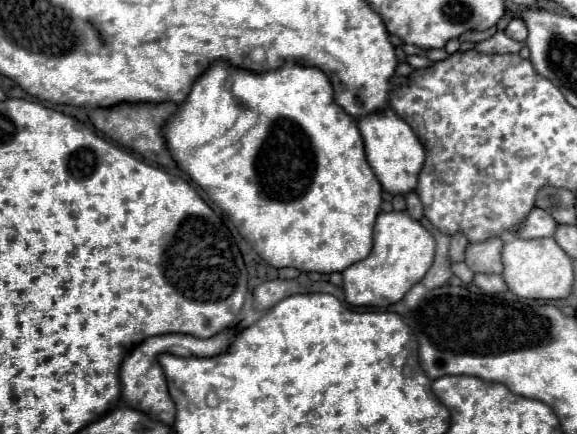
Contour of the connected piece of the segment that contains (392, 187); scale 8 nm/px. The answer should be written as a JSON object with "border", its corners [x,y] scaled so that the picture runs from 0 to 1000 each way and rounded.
{"border":[[[664,251],[664,256],[646,256],[640,265],[629,265],[619,274],[619,293],[629,311],[633,325],[633,357],[636,371],[646,389],[646,399],[653,403],[657,422],[664,426],[664,435],[671,435],[674,445],[709,445],[719,435],[723,426],[723,408],[726,408],[726,389],[733,385],[733,334],[726,334],[726,320],[719,316],[716,297],[685,265],[681,251]]]}

